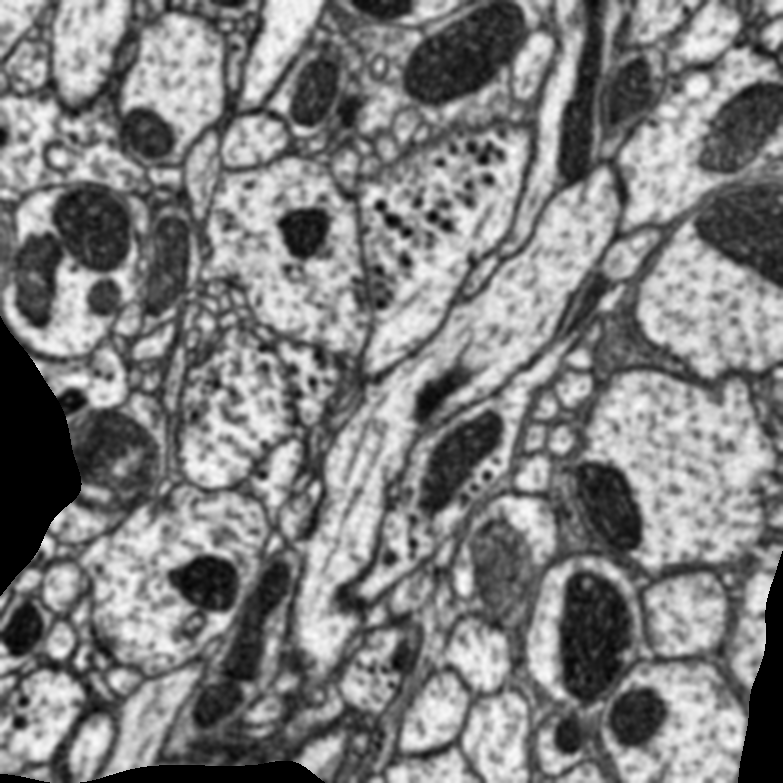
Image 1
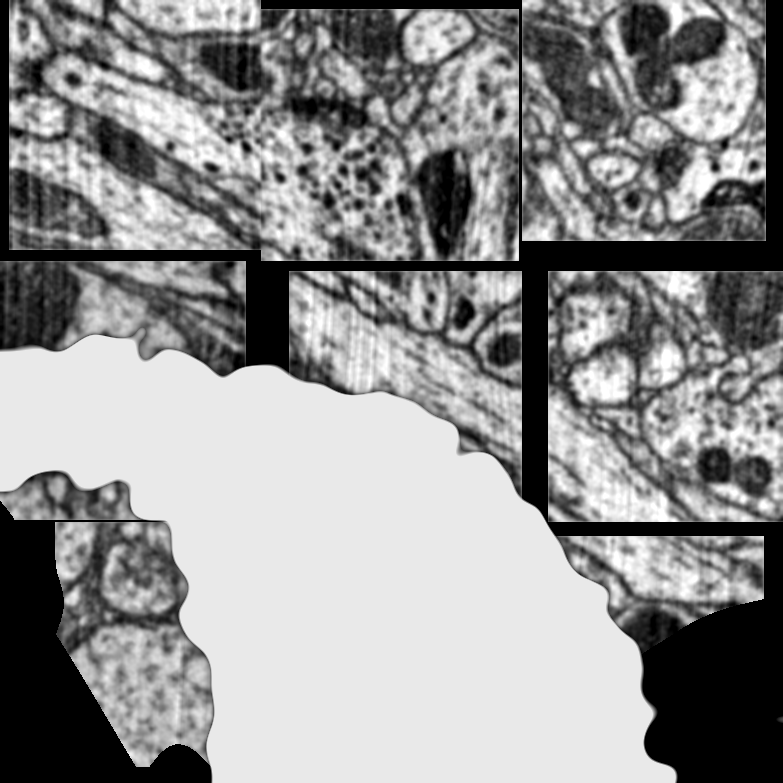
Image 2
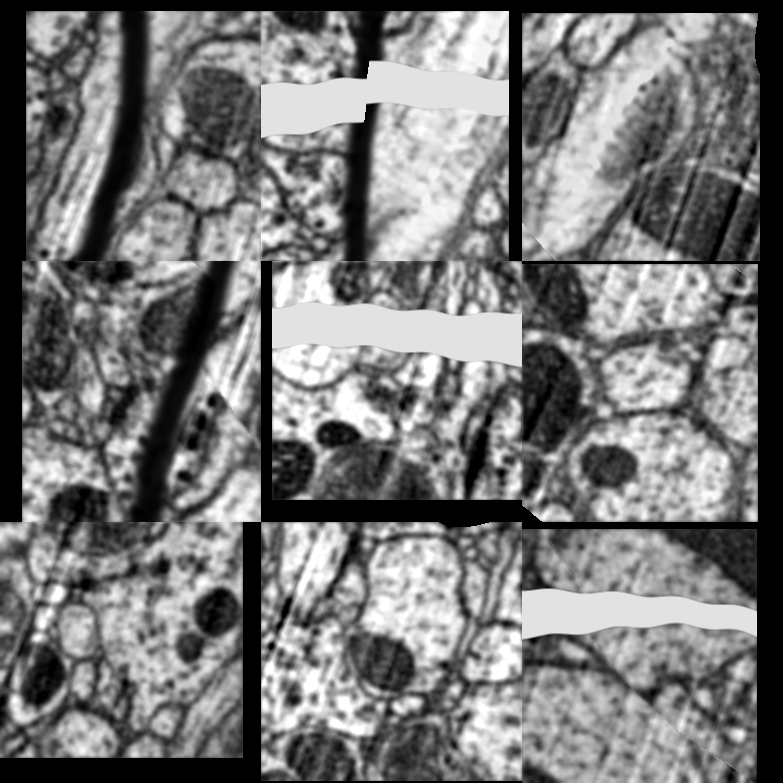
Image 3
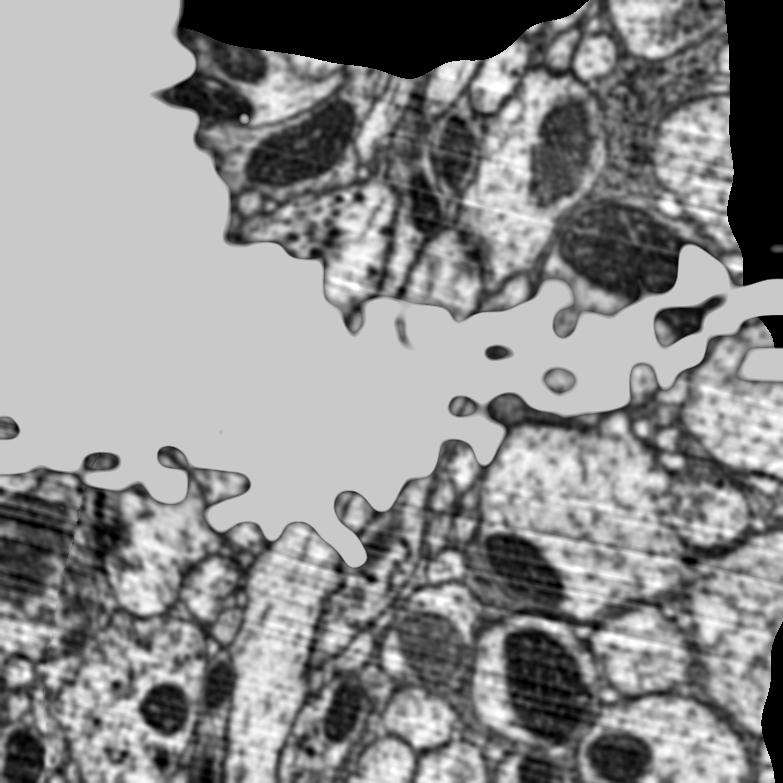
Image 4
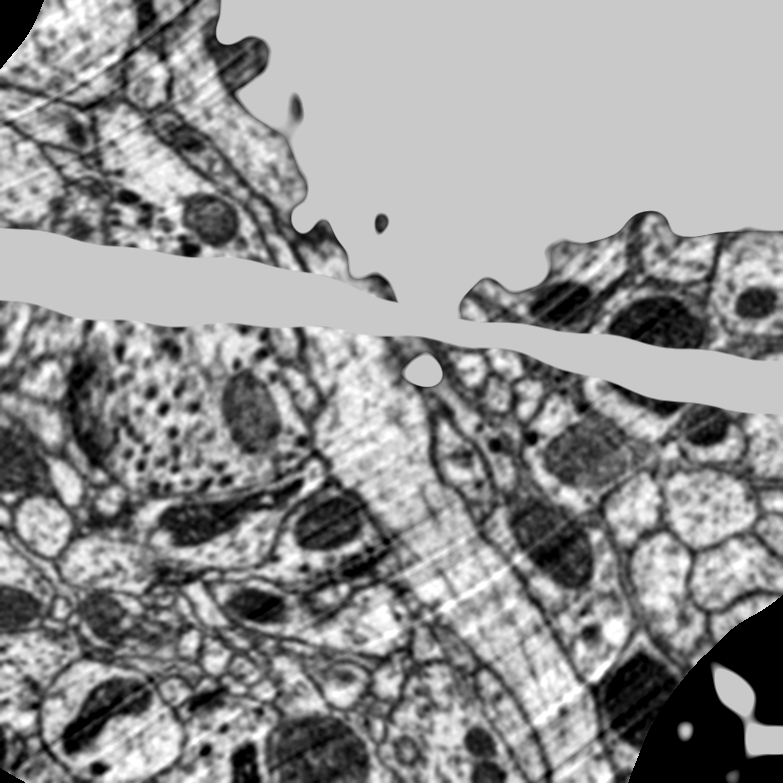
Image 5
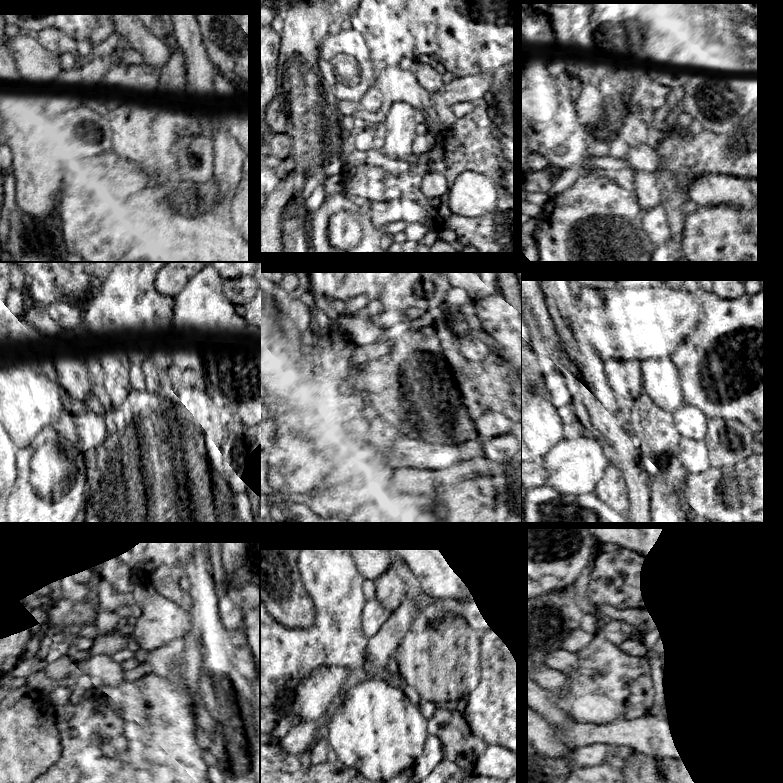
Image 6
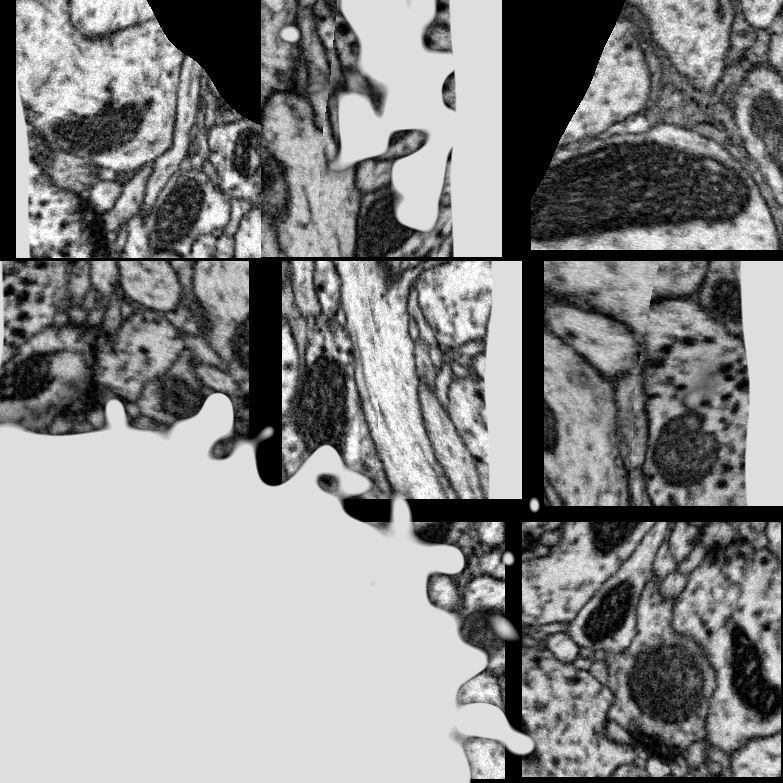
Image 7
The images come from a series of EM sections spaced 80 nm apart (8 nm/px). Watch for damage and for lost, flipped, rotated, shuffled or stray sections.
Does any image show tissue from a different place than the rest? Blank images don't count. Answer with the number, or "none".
6

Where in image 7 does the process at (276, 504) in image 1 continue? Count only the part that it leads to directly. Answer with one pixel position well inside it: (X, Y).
(552, 590)

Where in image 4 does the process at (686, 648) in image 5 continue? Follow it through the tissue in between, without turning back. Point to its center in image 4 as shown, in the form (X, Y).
(383, 771)

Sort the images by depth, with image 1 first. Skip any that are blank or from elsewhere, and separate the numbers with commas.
1, 4, 3, 2, 5, 7

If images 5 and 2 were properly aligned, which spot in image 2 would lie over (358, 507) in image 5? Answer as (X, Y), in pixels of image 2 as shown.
(489, 376)

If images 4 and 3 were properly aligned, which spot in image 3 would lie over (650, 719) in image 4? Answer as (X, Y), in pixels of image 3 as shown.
(640, 431)

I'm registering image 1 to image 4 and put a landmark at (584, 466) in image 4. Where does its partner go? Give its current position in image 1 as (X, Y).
(696, 425)

